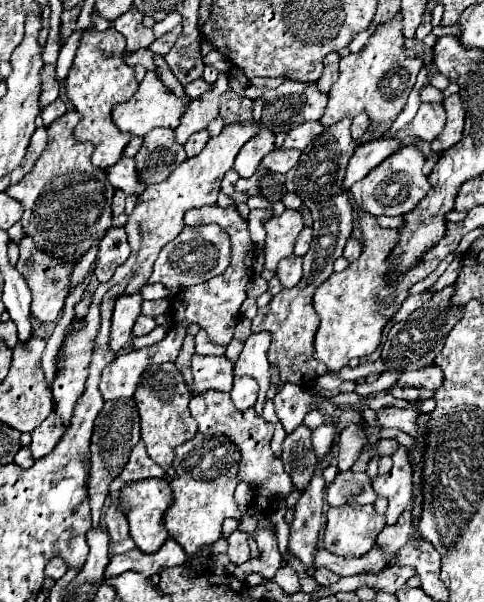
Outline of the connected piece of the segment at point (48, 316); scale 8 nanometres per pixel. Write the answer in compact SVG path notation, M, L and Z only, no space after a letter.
M26 236L20 240L18 246L20 246L20 258L18 258L16 270L24 276L28 288L32 292L30 312L42 324L56 322L56 318L58 318L58 314L60 314L60 310L64 306L66 294L68 294L68 278L70 278L72 270L64 270L64 266L56 266L56 258L48 258L48 254L40 252L36 248L36 244L30 238L26 238Z

